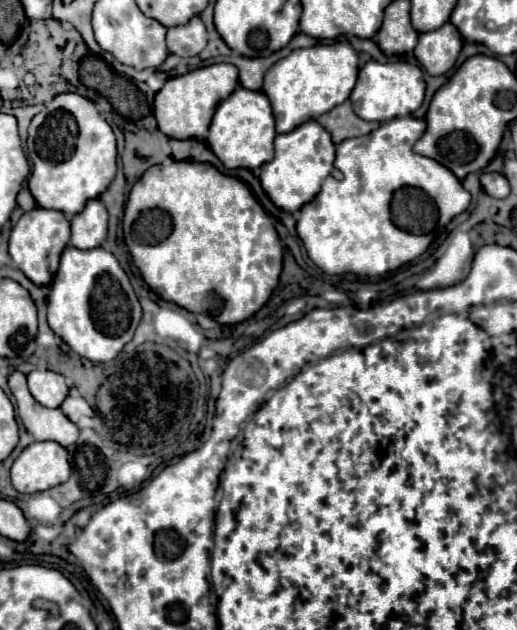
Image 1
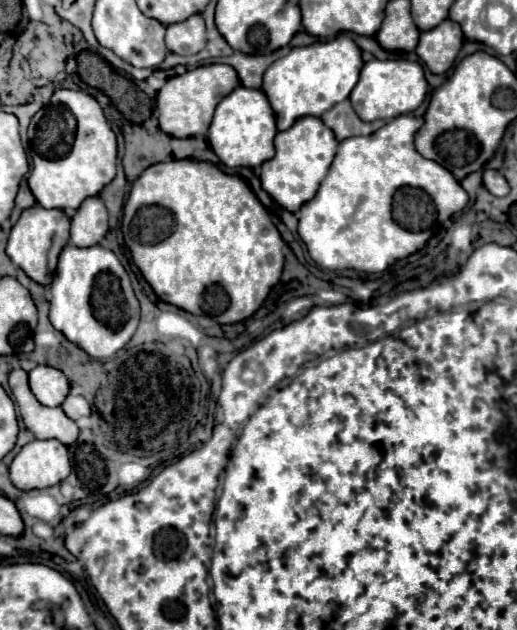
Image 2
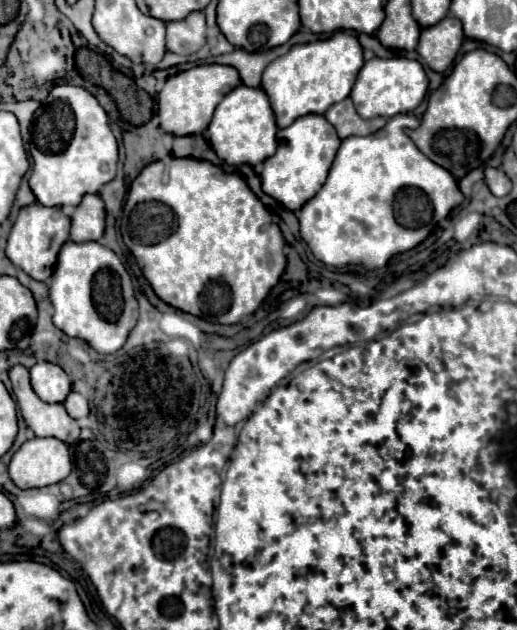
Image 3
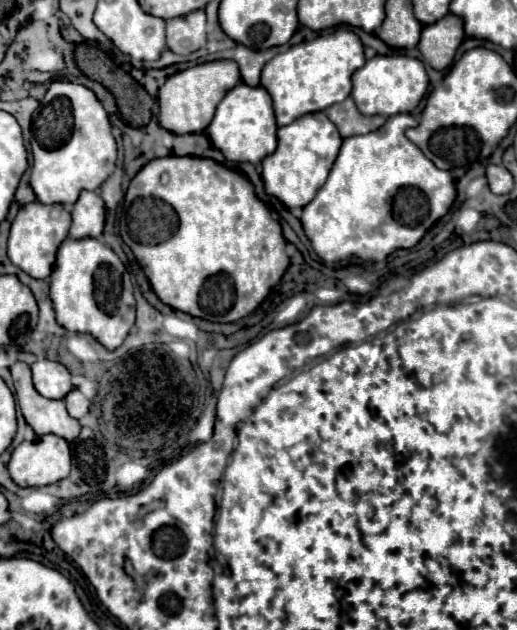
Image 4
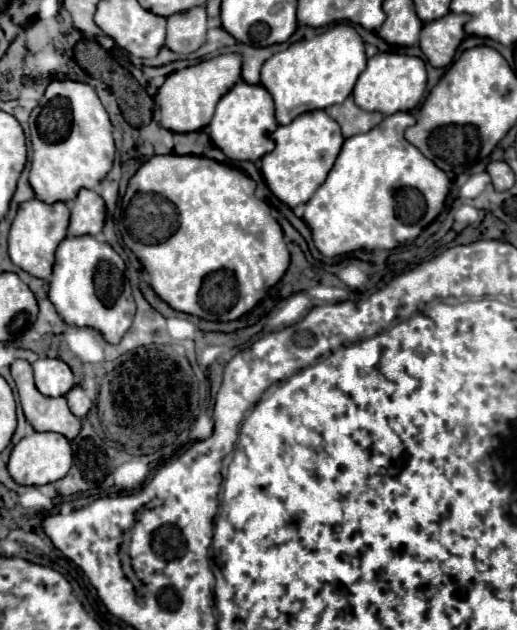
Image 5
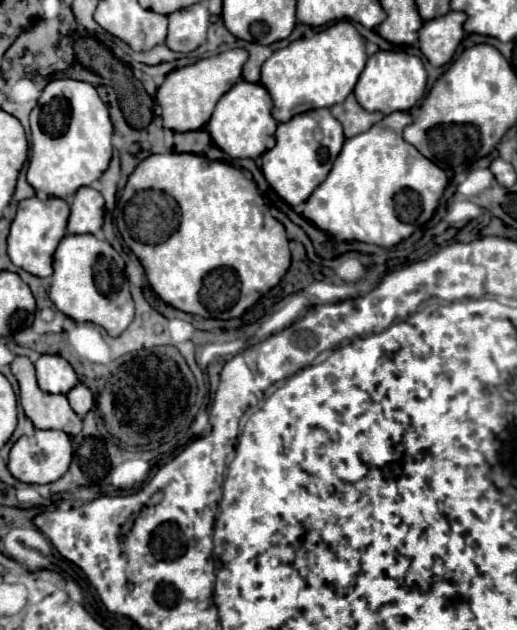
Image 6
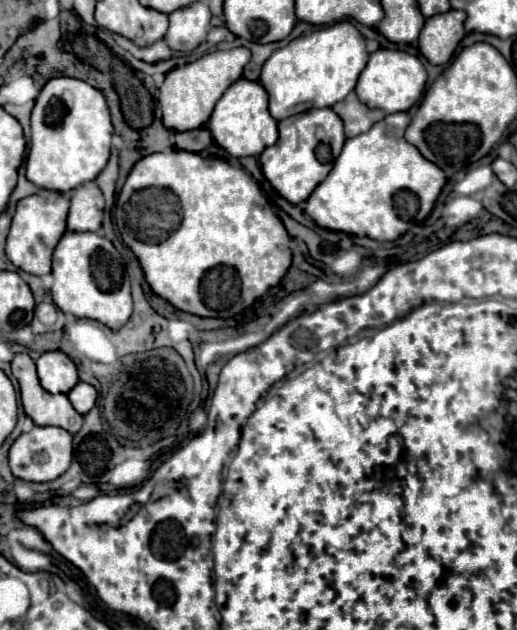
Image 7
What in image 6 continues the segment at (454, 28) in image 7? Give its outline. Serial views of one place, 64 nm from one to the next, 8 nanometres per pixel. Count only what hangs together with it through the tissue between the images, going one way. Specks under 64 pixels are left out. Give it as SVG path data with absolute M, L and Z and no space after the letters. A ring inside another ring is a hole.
M448 12L436 20L424 22L424 28L420 30L420 52L432 66L444 66L452 60L464 38L464 20L464 12Z

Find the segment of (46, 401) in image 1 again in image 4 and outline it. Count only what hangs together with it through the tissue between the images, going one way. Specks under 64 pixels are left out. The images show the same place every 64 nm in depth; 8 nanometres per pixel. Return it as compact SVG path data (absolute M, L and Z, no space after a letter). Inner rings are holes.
M38 360L38 362L32 364L32 376L34 376L36 390L44 398L60 400L74 388L68 368L64 364L60 364L60 362Z

